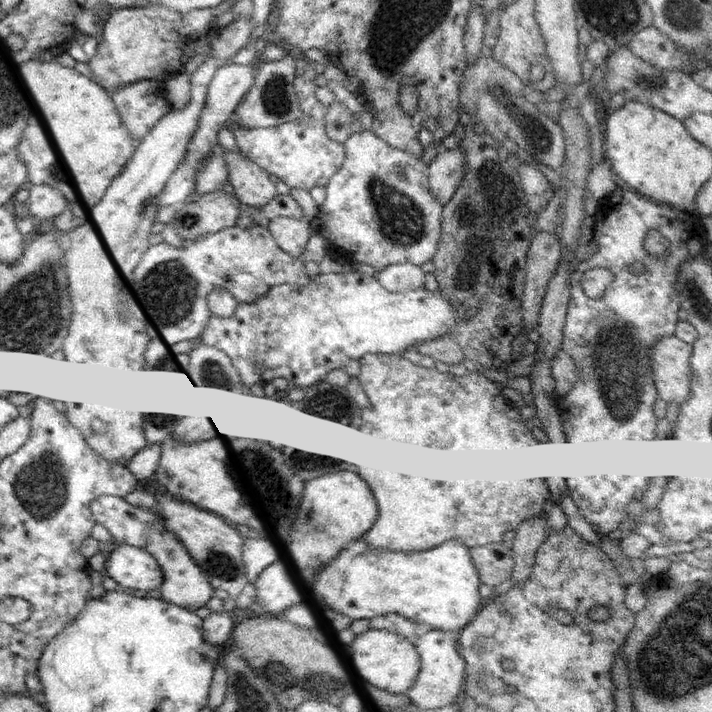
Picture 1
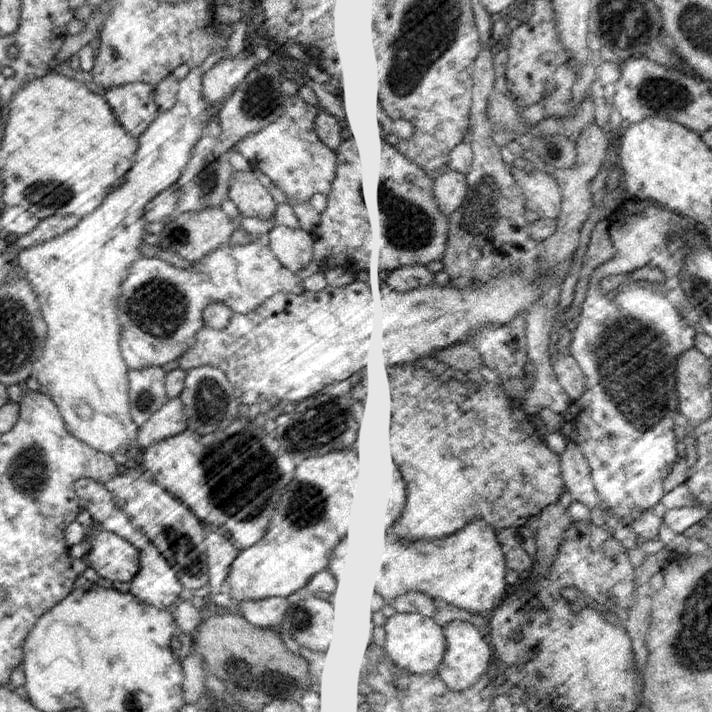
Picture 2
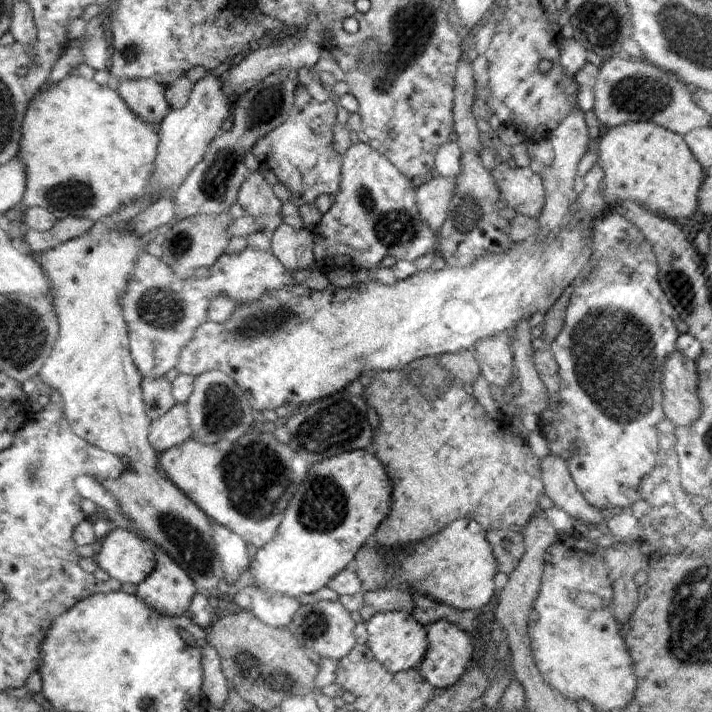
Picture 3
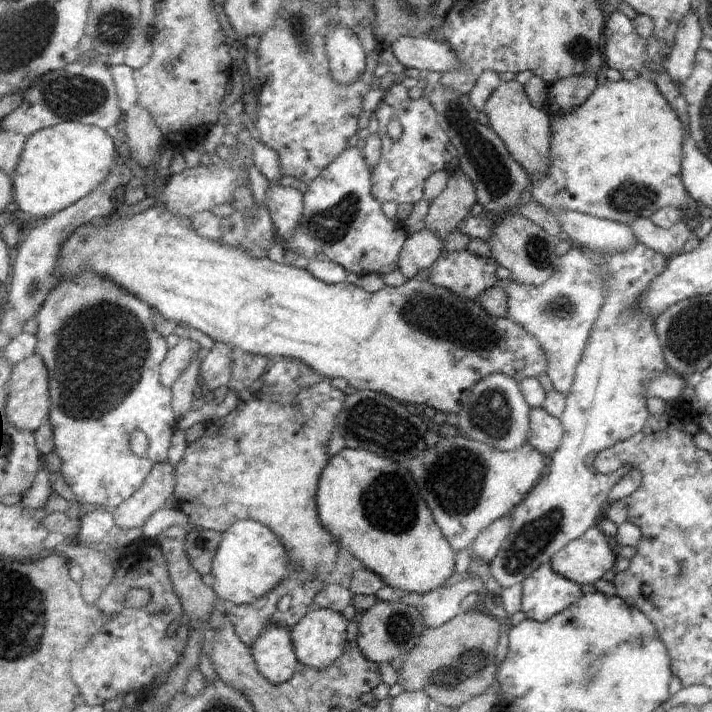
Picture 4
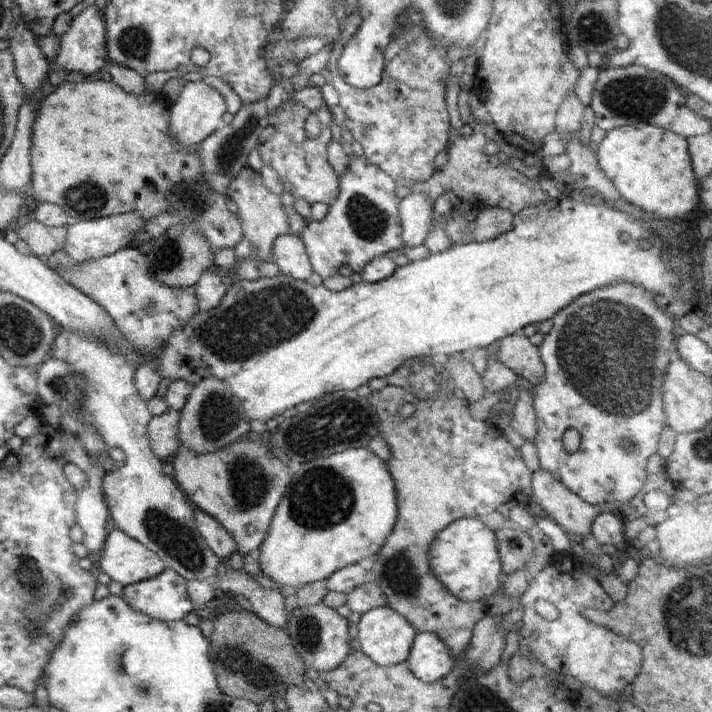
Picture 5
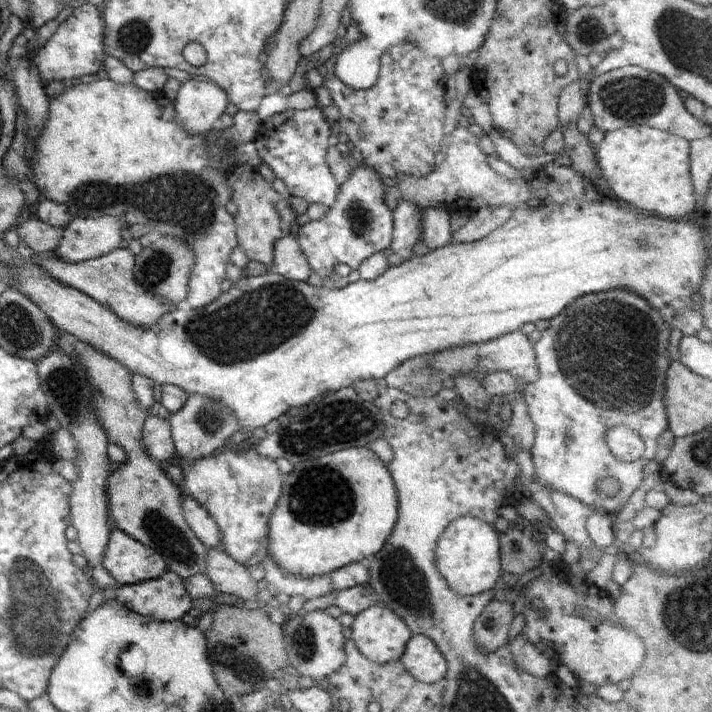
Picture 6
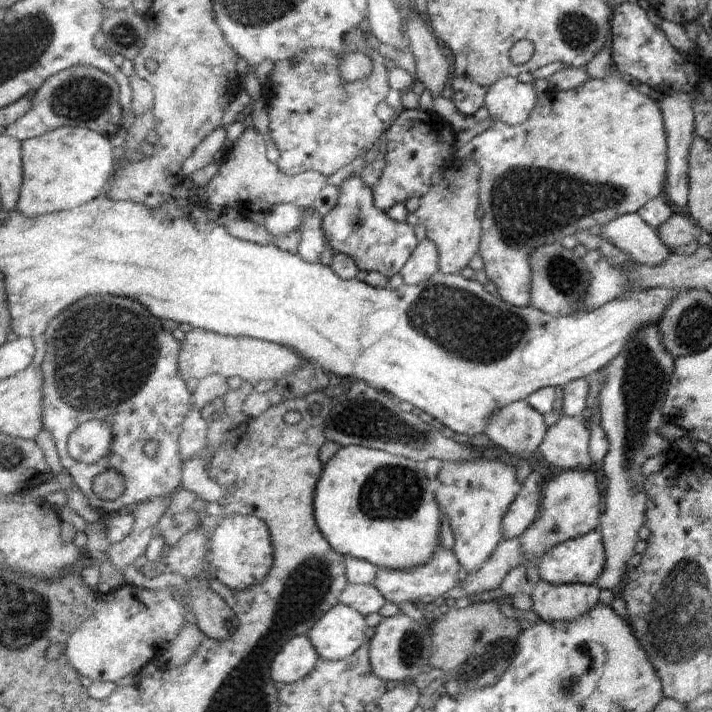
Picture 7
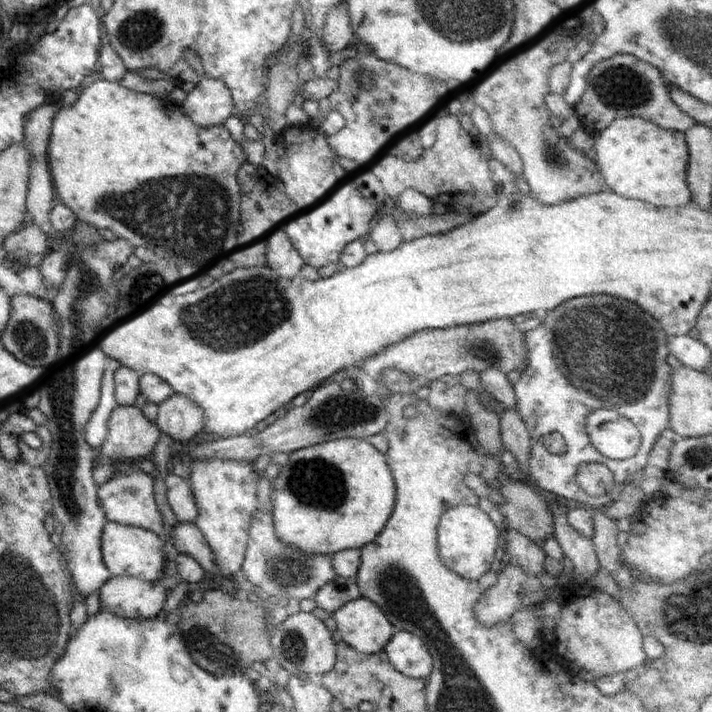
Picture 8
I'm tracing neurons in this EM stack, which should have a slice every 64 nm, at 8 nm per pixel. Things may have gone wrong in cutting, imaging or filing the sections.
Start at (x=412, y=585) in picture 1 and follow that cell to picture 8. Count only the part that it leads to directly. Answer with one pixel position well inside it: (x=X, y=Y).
(x=468, y=539)

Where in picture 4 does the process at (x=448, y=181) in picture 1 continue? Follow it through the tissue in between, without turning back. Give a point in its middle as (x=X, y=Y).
(x=285, y=204)

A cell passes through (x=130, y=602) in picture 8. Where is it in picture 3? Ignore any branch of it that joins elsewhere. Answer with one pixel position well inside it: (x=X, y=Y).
(x=169, y=589)

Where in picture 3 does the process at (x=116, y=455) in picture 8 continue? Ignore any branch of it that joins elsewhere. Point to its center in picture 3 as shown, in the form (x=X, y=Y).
(x=173, y=428)

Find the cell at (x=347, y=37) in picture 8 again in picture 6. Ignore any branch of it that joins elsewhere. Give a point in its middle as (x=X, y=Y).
(x=334, y=2)

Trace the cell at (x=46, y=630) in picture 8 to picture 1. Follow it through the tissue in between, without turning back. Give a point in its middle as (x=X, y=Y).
(x=40, y=498)

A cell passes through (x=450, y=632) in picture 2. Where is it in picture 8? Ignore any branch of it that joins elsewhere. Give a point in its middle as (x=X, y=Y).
(x=407, y=653)

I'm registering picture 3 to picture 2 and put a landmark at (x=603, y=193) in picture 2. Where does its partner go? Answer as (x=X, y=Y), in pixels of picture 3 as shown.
(x=588, y=192)

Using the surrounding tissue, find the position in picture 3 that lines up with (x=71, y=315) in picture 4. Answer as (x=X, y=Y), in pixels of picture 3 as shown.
(x=640, y=315)

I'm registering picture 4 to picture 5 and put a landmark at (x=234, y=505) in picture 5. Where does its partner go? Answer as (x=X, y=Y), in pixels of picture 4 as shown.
(x=477, y=505)

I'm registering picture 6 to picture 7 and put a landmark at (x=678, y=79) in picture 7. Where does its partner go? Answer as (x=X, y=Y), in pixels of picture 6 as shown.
(x=33, y=79)

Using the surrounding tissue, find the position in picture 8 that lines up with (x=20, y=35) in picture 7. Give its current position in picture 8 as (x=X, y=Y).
(x=683, y=24)

